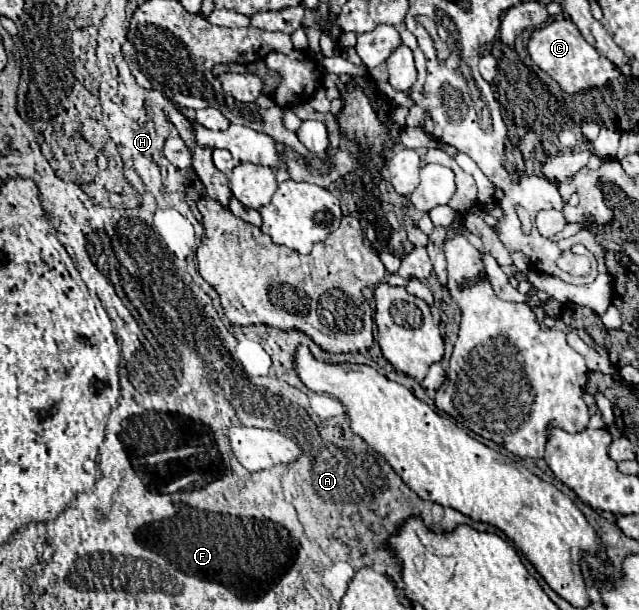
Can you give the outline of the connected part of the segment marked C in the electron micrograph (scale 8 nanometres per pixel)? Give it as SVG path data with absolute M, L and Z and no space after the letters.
M555 20L545 24L539 30L533 30L531 40L529 40L529 56L533 58L533 62L547 72L553 80L559 82L561 90L575 94L579 90L585 88L593 88L593 86L603 86L605 82L617 78L621 74L621 70L613 64L607 62L607 58L603 58L577 30L577 26L571 20Z

